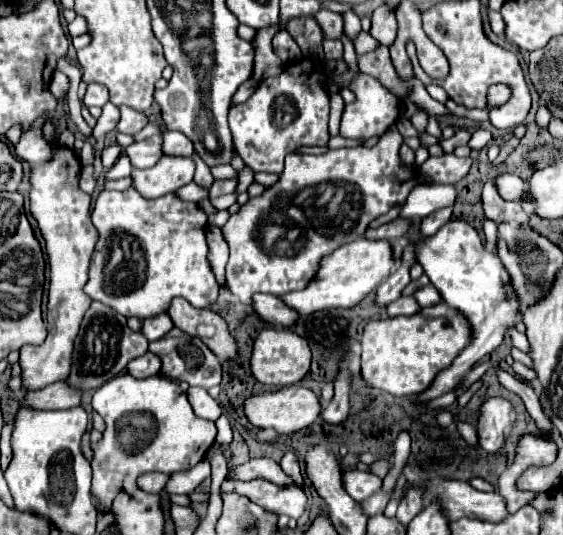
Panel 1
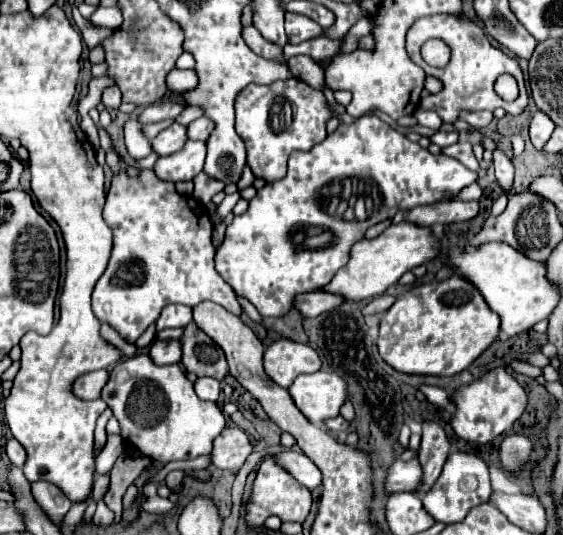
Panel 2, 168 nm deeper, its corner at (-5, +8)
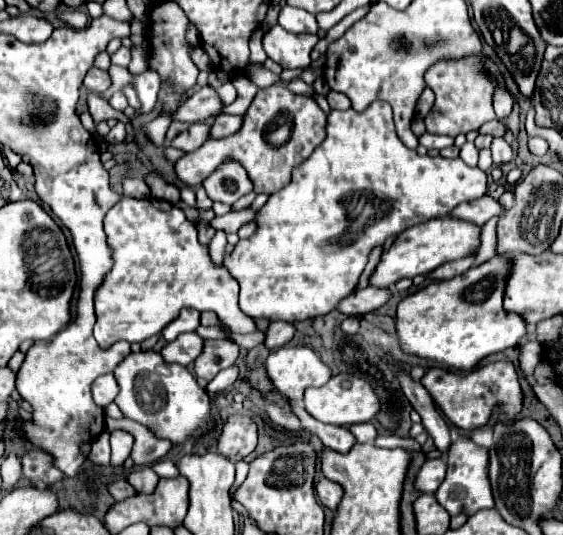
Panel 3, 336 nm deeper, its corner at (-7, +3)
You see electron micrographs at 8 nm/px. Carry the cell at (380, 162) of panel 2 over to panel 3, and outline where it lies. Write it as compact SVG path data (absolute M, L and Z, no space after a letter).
M375 101L363 113L355 113L353 109L331 111L329 117L327 117L327 137L325 137L323 145L319 145L315 149L315 153L311 153L311 157L307 157L307 161L303 161L303 165L297 165L293 169L293 179L291 179L291 183L287 187L283 187L275 195L269 195L267 203L257 211L257 215L253 219L257 223L255 233L251 237L247 237L247 239L241 239L235 245L235 249L229 255L225 255L223 267L237 279L237 283L241 287L241 291L239 291L239 307L241 307L241 311L245 315L249 315L253 319L255 317L267 317L269 321L289 321L289 323L307 321L307 319L313 319L317 315L325 315L325 313L333 311L335 305L343 297L351 295L355 291L357 281L359 281L359 277L361 277L361 273L363 273L363 269L367 265L369 251L375 245L385 243L389 235L397 235L397 233L405 231L407 227L411 227L415 223L423 223L423 221L429 221L429 219L435 219L435 217L447 217L453 207L457 207L463 201L473 201L477 197L483 197L485 191L487 191L487 175L479 167L467 167L461 159L443 159L441 155L439 157L429 157L429 155L421 157L417 151L407 149L399 141L399 137L395 135L391 105L387 105L385 101Z

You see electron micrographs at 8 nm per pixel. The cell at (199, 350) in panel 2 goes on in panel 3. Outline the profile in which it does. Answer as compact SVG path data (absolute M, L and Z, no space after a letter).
M205 339L203 353L195 359L195 375L211 381L221 369L235 363L239 355L239 345L225 339Z

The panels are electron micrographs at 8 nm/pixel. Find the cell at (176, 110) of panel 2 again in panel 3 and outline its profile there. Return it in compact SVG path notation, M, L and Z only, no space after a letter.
M201 87L191 97L187 97L183 101L183 105L179 105L179 109L175 109L175 113L171 113L171 119L195 123L195 121L207 119L213 113L219 113L221 107L223 105L221 105L215 89L213 87Z

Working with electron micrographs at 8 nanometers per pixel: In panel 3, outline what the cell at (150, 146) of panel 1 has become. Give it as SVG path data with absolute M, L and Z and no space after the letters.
M191 125L189 131L179 133L179 135L171 141L171 147L189 153L189 151L199 149L199 147L203 145L203 141L207 139L207 135L209 135L209 127L207 127L207 125Z

